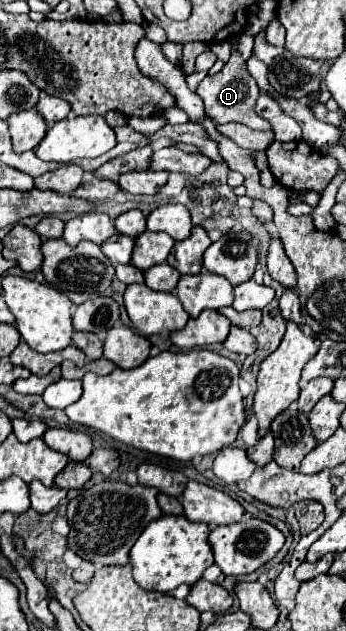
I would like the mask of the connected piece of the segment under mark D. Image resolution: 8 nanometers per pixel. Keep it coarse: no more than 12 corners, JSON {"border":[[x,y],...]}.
{"border":[[235,51],[197,95],[217,125],[272,131],[257,117],[259,87]]}

